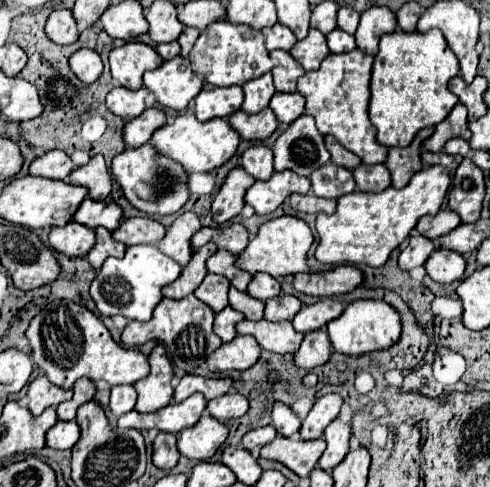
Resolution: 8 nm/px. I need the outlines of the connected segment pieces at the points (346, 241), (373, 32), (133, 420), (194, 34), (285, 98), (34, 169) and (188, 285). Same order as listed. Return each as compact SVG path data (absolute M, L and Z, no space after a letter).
M423 167L403 189L387 187L381 193L353 191L339 197L337 211L333 215L317 215L315 227L319 231L319 245L315 249L315 259L325 265L385 265L389 253L409 237L417 221L423 215L435 215L439 211L449 185L449 171L443 167Z
M371 7L361 15L361 21L355 33L357 47L369 55L375 55L379 37L385 33L393 33L395 29L397 29L397 21L389 7Z
M193 393L191 397L187 397L181 403L171 403L155 413L137 413L137 411L129 411L125 415L119 417L117 427L119 429L159 429L159 431L167 431L167 433L179 433L185 427L193 427L205 409L207 401L205 397L201 397L201 393Z
M185 27L183 29L183 33L179 35L179 43L181 43L181 57L187 57L189 55L189 51L191 51L191 47L193 47L193 43L197 41L197 37L199 37L199 29L195 29L195 27Z
M275 93L269 107L277 115L281 123L293 123L297 117L303 115L305 99L301 93Z
M47 151L45 155L37 157L31 167L29 173L31 175L41 175L47 179L65 179L71 171L75 169L73 161L69 159L69 155L65 151Z
M207 243L201 249L197 249L193 253L189 265L183 269L181 277L175 279L173 283L169 283L167 287L163 287L163 295L169 299L181 299L181 297L193 293L207 275L207 267L205 267L207 257L213 255L215 251L217 251L217 245L213 245L213 243Z

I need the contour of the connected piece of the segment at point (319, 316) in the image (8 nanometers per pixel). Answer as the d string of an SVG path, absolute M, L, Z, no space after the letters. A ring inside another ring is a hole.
M321 299L313 305L301 307L301 311L293 317L293 327L301 333L323 329L329 321L343 313L343 305L337 299Z

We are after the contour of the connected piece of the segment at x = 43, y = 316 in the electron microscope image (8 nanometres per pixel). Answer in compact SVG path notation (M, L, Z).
M57 299L49 303L37 317L33 317L27 329L27 339L33 349L31 355L35 365L61 389L73 389L75 381L81 377L91 381L105 379L109 385L133 385L149 375L149 363L141 351L119 347L99 317L73 301Z

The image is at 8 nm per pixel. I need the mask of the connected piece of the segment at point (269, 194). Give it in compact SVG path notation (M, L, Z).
M283 171L283 173L273 173L271 179L267 181L255 181L247 193L245 193L245 203L249 203L257 215L267 215L273 213L289 195L301 193L307 195L311 189L311 181L305 177L299 177L297 173Z

